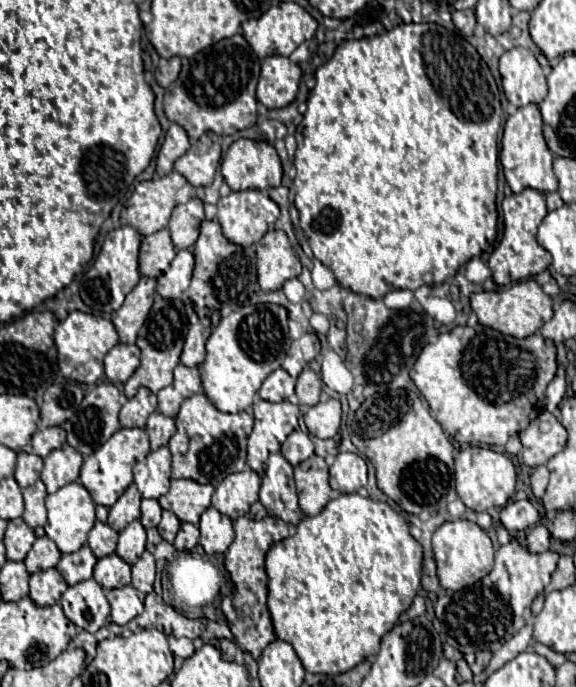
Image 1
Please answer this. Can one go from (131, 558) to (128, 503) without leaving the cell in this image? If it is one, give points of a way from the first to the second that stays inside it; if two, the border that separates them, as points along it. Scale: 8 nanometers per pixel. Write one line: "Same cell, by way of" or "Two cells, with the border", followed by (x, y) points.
Two cells, with the border (118, 533), (121, 532), (121, 530), (124, 530), (131, 522), (140, 519)

